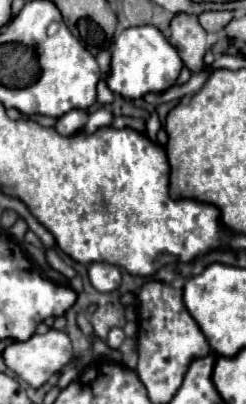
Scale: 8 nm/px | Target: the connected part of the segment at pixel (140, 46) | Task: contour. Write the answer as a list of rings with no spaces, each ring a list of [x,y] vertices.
[[[139,26],[123,30],[113,44],[111,66],[107,74],[107,86],[113,94],[135,100],[147,92],[163,92],[175,84],[181,72],[181,58],[177,50],[167,42],[167,38],[155,26]]]

